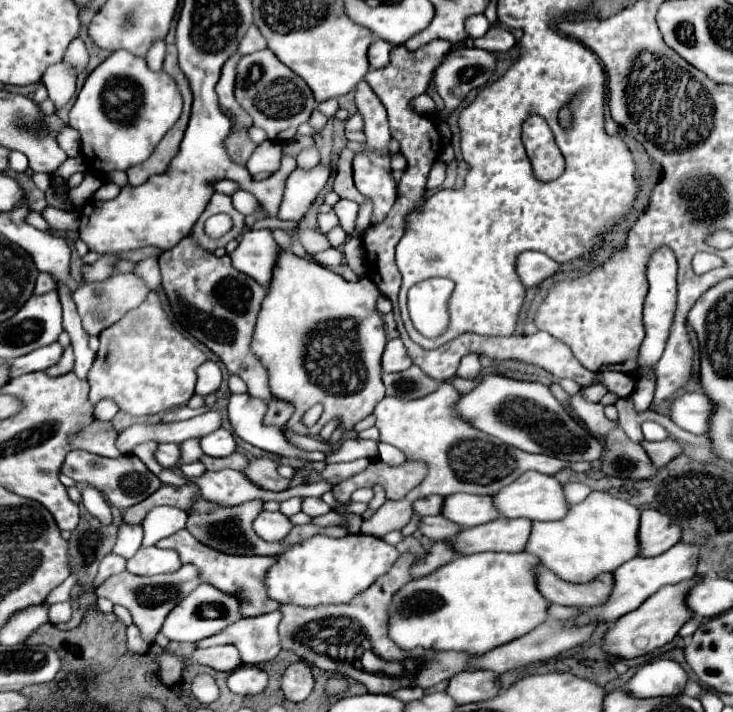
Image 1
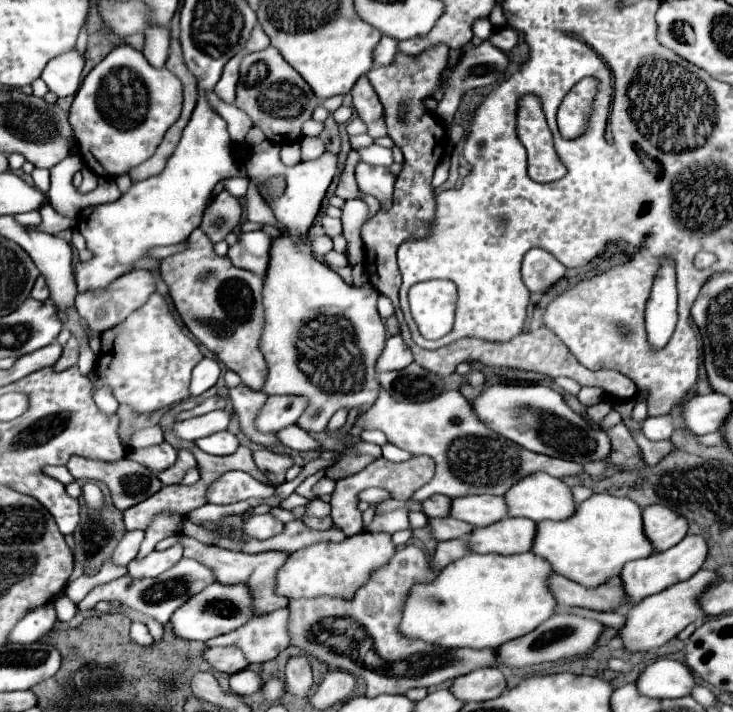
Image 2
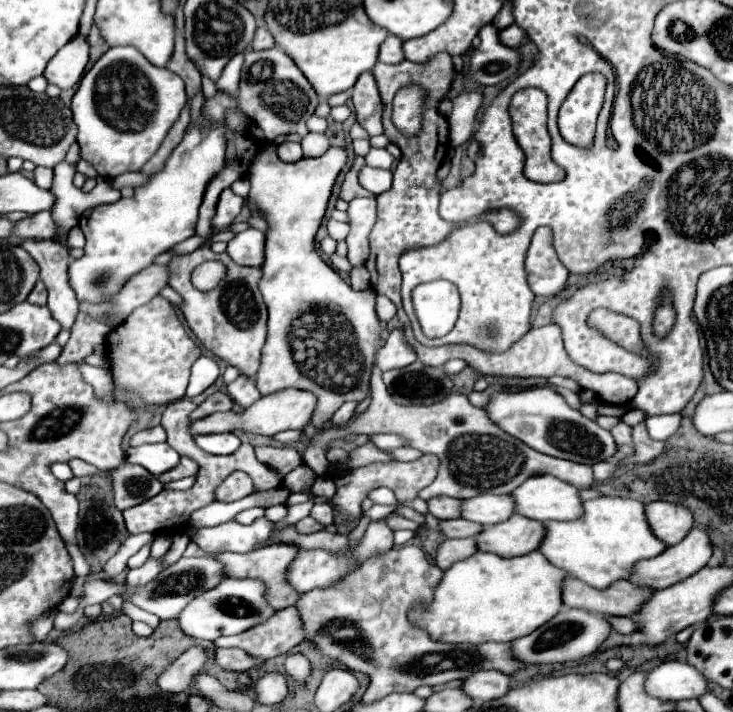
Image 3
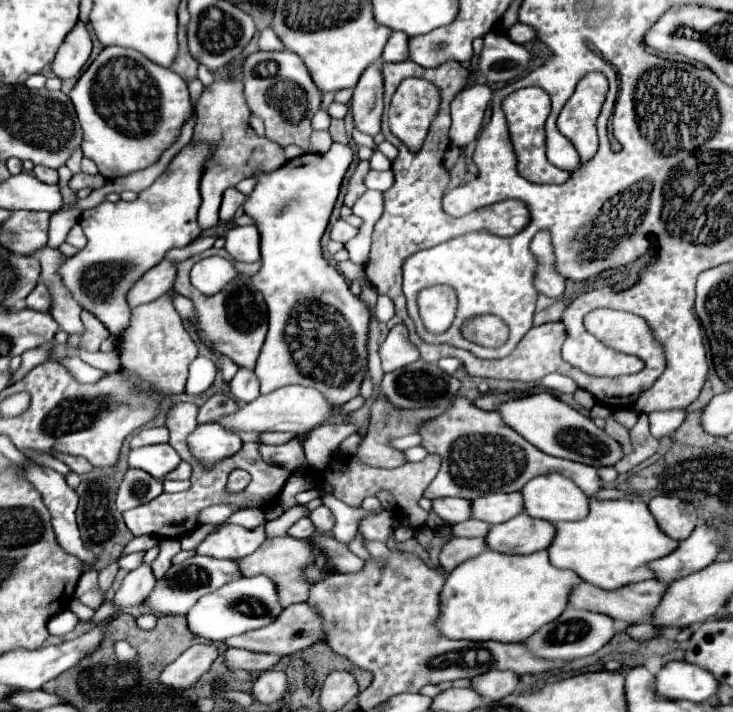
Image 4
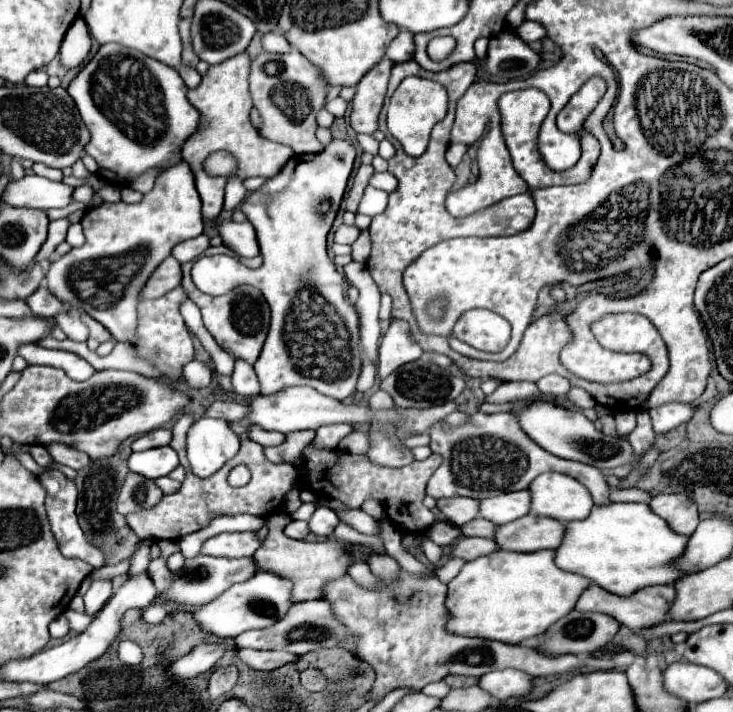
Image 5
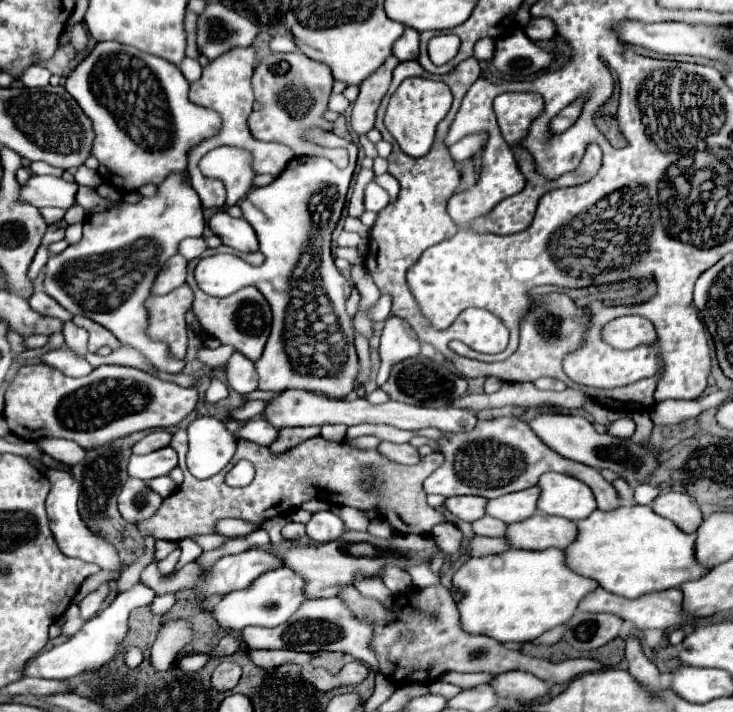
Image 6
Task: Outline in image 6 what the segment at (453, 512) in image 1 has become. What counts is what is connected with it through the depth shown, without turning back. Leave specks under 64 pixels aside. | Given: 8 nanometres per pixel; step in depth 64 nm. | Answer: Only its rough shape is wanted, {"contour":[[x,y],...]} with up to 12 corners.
{"contour":[[532,486],[486,506],[486,514],[506,524],[536,512],[540,488]]}

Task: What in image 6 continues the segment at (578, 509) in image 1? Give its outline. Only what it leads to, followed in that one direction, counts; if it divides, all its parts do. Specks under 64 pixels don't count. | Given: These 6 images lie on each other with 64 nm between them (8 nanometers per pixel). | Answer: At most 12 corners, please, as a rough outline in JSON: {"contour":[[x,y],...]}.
{"contour":[[650,506],[578,522],[570,568],[638,598],[708,568]]}

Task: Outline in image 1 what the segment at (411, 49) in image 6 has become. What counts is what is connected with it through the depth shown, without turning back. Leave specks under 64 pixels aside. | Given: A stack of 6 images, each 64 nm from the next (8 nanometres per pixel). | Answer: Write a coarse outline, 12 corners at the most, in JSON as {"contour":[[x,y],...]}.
{"contour":[[378,38],[368,54],[372,68],[384,68],[394,44]]}

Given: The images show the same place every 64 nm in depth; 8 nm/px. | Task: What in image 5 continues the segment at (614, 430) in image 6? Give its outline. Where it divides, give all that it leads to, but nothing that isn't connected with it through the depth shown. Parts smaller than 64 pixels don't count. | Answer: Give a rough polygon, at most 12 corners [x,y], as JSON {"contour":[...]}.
{"contour":[[634,410],[618,412],[616,432],[620,436],[636,428]]}

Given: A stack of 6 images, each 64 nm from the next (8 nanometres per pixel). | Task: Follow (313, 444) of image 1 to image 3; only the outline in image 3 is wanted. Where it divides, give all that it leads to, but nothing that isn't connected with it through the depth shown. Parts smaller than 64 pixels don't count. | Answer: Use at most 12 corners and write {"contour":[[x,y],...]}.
{"contour":[[296,430],[278,432],[276,442],[286,446],[296,444],[302,432]]}

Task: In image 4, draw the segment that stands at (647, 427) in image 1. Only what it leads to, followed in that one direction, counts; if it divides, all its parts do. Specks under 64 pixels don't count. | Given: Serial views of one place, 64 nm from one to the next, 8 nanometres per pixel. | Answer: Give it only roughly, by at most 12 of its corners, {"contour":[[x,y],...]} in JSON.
{"contour":[[686,410],[650,414],[654,438],[668,438],[684,422]]}

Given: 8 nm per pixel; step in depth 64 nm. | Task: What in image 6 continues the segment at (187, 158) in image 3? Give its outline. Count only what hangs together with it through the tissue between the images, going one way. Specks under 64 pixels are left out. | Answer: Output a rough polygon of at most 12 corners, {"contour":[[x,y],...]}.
{"contour":[[198,194],[154,198],[84,222],[48,258],[44,292],[158,370],[184,362],[146,334],[146,298],[178,244],[202,236]]}

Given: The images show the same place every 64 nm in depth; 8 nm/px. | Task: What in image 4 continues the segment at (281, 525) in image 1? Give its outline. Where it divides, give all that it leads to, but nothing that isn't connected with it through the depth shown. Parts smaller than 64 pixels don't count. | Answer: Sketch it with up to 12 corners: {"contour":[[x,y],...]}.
{"contour":[[222,526],[196,552],[239,559],[265,539],[264,526]]}

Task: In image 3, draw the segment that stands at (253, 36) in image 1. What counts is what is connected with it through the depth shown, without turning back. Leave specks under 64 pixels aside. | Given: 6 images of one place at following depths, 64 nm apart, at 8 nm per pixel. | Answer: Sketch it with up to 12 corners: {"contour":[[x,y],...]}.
{"contour":[[258,28],[252,40],[254,50],[276,46],[266,28]]}

